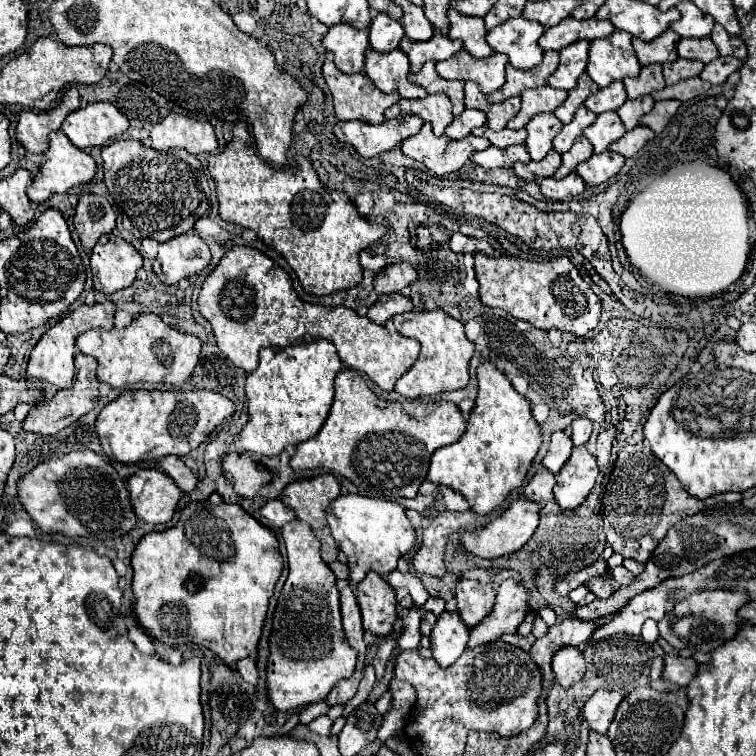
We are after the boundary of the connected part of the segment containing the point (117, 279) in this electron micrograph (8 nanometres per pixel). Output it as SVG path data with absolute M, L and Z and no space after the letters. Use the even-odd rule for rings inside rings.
M114 234L102 236L90 252L90 270L98 278L106 294L128 288L134 282L140 266L140 252Z

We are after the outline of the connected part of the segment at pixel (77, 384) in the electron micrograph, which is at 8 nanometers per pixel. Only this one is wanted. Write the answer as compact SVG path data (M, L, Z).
M76 354L76 376L68 390L58 390L48 402L48 436L62 432L80 416L88 414L98 404L96 360L86 354Z

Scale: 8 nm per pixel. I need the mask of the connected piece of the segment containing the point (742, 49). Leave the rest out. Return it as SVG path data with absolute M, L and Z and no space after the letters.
M718 22L714 24L714 30L712 30L710 38L714 40L720 56L734 56L738 60L746 58L746 44L744 44L744 40L738 38L738 36L728 34Z

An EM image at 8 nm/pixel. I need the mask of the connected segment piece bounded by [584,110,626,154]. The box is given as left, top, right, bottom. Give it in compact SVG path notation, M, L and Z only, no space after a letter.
M612 110L612 112L602 112L594 124L590 124L584 130L584 136L590 140L590 144L594 146L594 152L604 152L608 150L608 146L624 136L624 124L620 120L620 116Z

